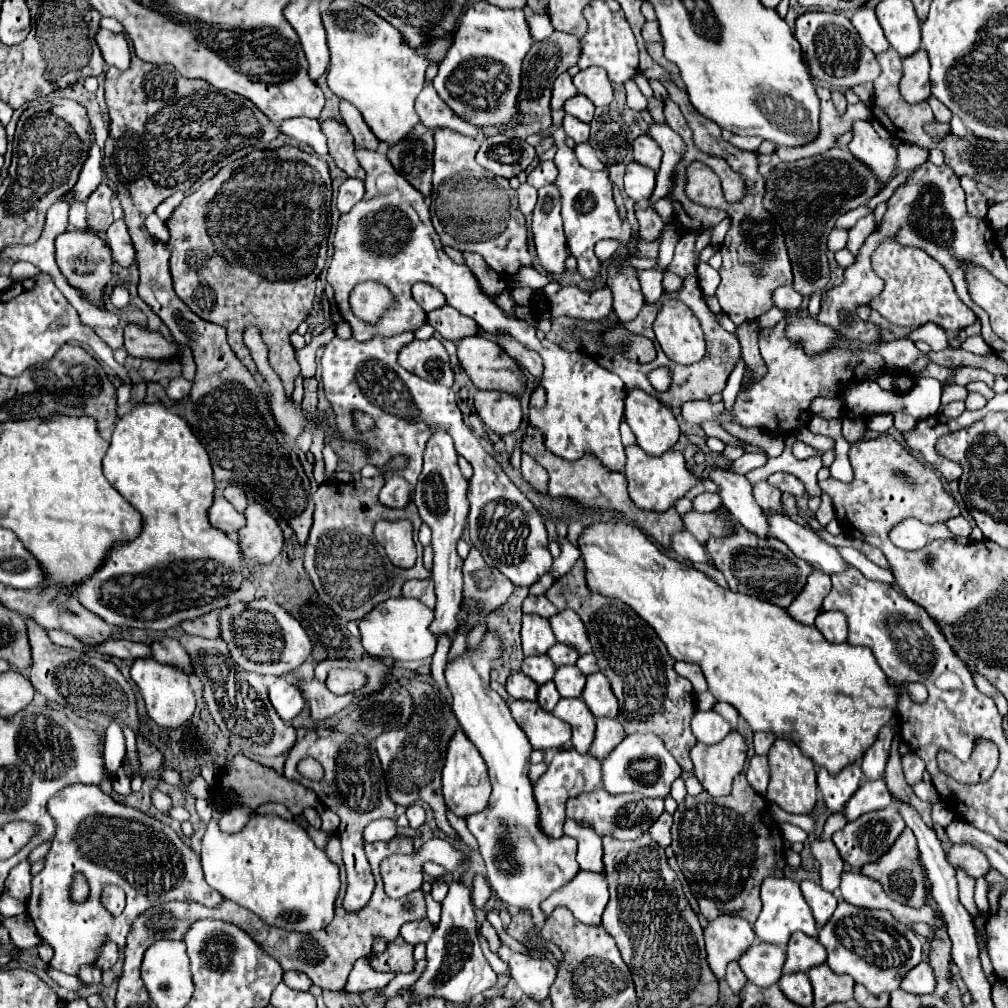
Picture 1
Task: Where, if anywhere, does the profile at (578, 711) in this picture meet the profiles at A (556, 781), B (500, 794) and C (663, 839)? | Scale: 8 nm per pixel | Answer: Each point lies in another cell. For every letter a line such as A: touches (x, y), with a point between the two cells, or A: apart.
A: touches (578, 752)
B: apart
C: apart

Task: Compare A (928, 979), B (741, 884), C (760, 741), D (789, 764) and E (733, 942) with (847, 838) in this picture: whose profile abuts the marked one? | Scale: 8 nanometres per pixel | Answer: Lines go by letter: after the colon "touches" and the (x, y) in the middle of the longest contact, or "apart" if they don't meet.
A: apart
B: apart
C: apart
D: apart
E: apart

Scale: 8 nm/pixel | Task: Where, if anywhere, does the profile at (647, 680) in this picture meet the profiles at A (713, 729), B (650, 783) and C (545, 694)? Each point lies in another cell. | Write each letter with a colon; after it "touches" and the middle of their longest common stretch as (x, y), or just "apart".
A: touches (691, 728)
B: touches (664, 746)
C: apart

